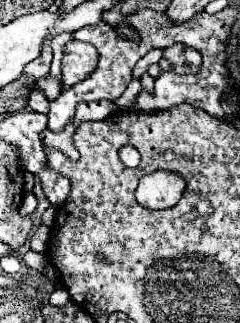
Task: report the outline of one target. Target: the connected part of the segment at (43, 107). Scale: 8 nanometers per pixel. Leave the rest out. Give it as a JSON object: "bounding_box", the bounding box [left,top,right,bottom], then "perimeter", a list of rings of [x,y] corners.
{"bounding_box":[27,85,49,113],"perimeter":[[[35,85],[29,89],[29,97],[27,97],[27,107],[31,107],[37,113],[49,113],[49,101],[47,97],[41,93],[41,89],[37,89]]]}

